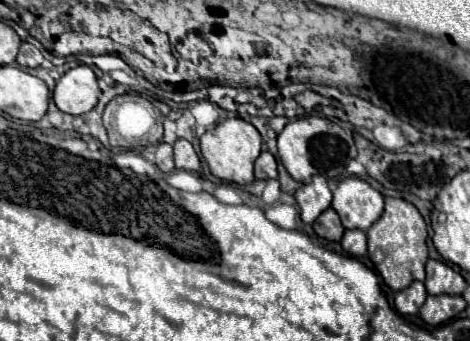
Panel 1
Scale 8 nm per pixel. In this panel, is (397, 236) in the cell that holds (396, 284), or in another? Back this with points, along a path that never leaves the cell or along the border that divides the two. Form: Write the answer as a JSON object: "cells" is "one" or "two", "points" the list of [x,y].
{"cells":"one","points":[[388,260]]}

